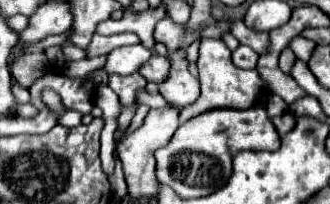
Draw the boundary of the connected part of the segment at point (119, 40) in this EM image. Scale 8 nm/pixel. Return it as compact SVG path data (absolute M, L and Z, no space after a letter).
M119 33L119 35L93 35L89 47L87 47L87 57L97 57L97 55L107 55L117 47L139 43L139 37L135 33Z

